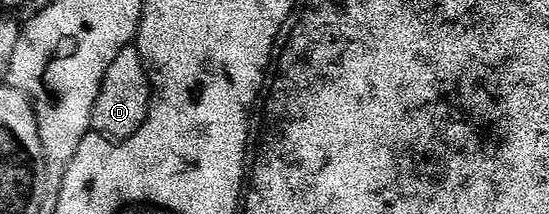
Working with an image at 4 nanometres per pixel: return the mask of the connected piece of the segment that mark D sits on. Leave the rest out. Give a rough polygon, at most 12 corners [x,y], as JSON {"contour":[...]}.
{"contour":[[136,46],[104,75],[91,129],[128,140],[147,120],[151,75]]}

